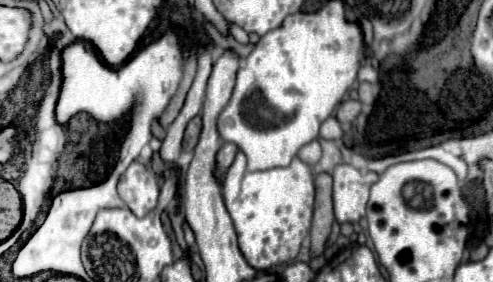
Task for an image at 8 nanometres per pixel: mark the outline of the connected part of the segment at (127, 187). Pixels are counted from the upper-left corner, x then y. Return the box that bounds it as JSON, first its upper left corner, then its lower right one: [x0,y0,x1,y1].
[118,162,158,216]

